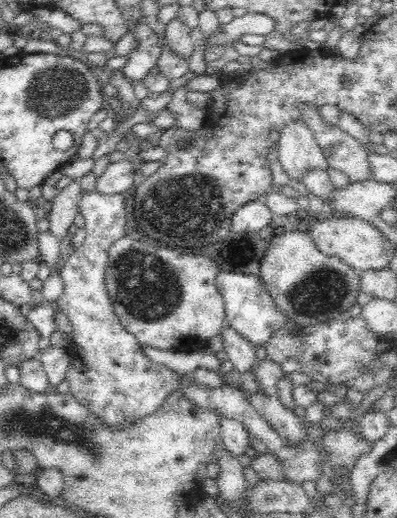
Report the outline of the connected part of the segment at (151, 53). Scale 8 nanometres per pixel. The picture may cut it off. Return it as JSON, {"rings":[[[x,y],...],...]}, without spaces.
{"rings":[[[146,23],[139,24],[135,28],[135,35],[139,40],[139,49],[129,55],[129,61],[121,72],[123,76],[139,81],[143,80],[156,66],[168,45],[166,35],[157,35],[155,30]]]}

